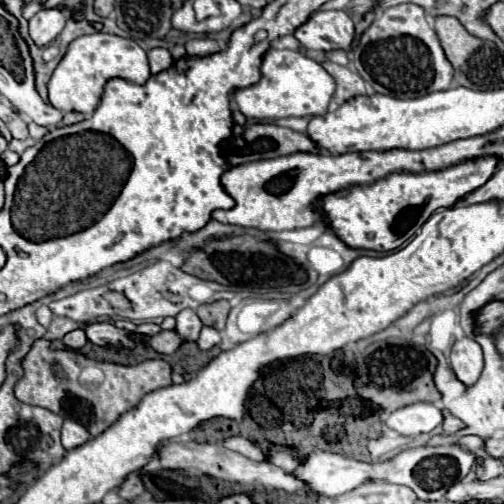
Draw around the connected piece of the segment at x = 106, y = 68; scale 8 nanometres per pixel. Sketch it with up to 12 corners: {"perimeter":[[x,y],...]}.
{"perimeter":[[93,33],[67,47],[49,103],[91,115],[113,77],[143,85],[147,53]]}

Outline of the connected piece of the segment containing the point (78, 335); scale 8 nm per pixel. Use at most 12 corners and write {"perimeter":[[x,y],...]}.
{"perimeter":[[81,329],[63,337],[67,347],[79,349],[87,343]]}

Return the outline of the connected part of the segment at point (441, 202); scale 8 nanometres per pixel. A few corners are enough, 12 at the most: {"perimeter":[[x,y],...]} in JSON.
{"perimeter":[[495,157],[393,173],[327,195],[349,247],[395,251],[439,207],[495,173]]}

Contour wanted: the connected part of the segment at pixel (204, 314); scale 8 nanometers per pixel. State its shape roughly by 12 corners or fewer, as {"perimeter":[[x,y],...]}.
{"perimeter":[[229,301],[201,305],[197,309],[203,325],[223,331]]}

